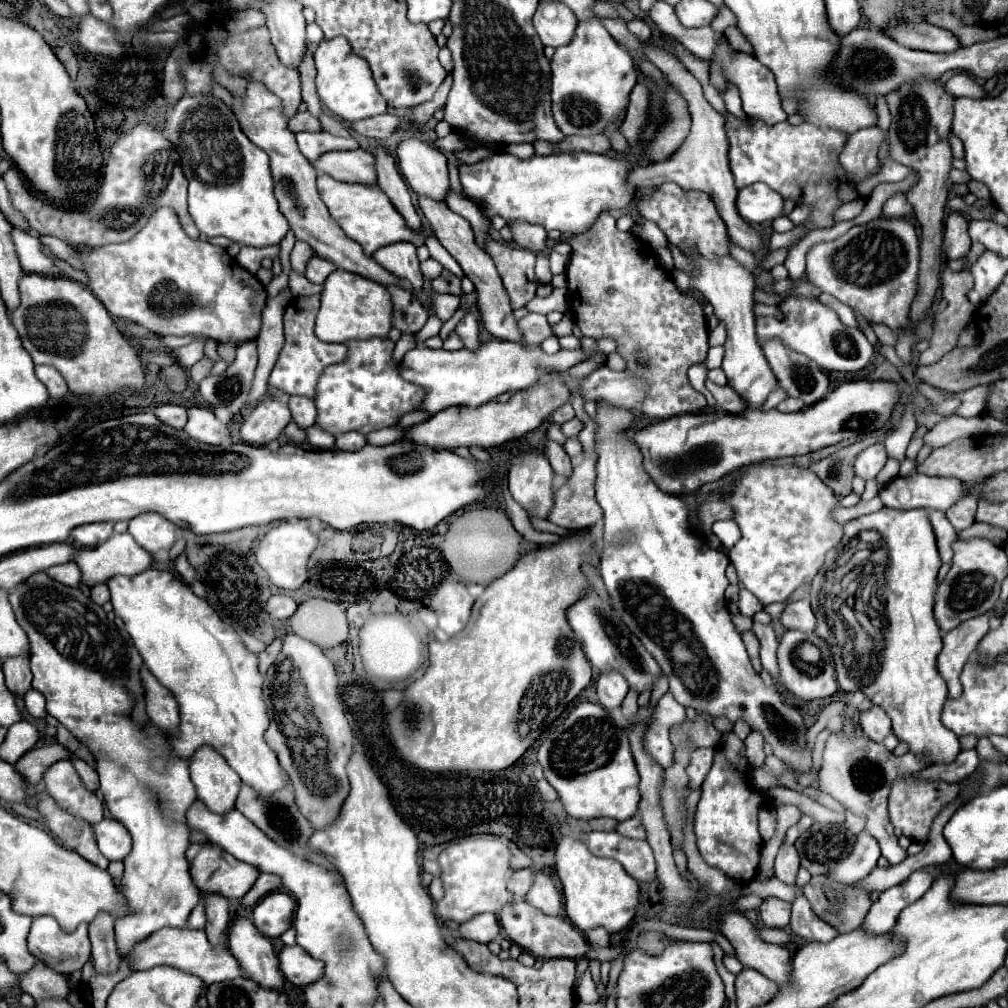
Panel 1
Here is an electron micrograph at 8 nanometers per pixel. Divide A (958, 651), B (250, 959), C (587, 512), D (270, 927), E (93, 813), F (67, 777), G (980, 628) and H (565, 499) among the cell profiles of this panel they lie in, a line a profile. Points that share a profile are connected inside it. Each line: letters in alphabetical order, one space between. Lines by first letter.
A G
B
C H
D
E F

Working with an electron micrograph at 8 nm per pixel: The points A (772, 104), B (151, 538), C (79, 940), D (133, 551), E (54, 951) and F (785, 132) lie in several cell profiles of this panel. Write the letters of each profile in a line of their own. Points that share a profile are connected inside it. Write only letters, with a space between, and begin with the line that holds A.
A
B
C E
D
F

